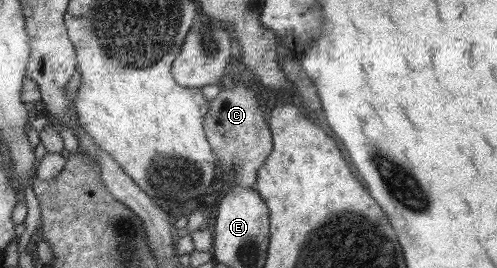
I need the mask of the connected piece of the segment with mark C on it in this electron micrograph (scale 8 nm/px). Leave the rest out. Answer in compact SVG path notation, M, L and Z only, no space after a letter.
M239 82L218 94L211 100L207 114L203 115L203 128L206 129L206 141L210 145L217 161L217 177L221 183L231 187L249 187L254 189L255 171L261 167L273 147L270 129L265 123L263 109L257 107L257 99L249 83Z

